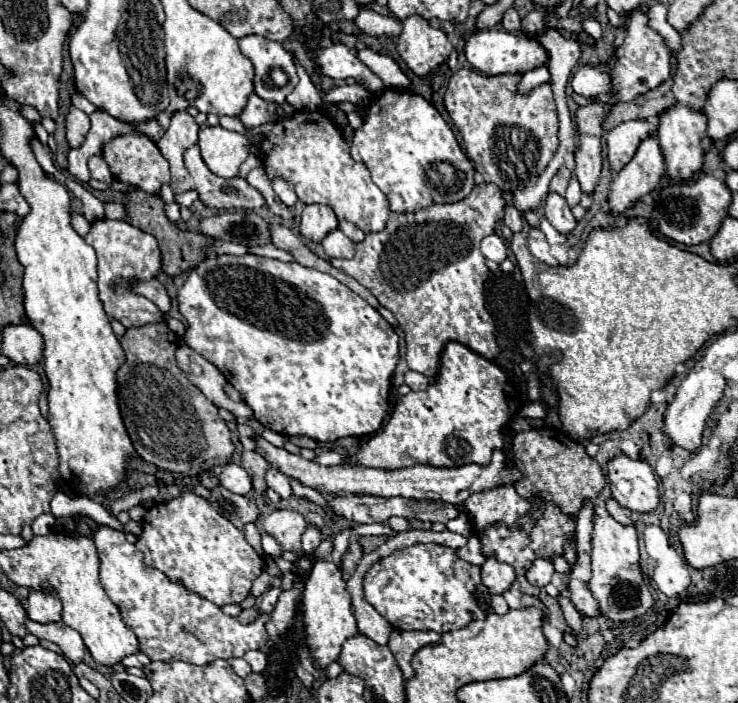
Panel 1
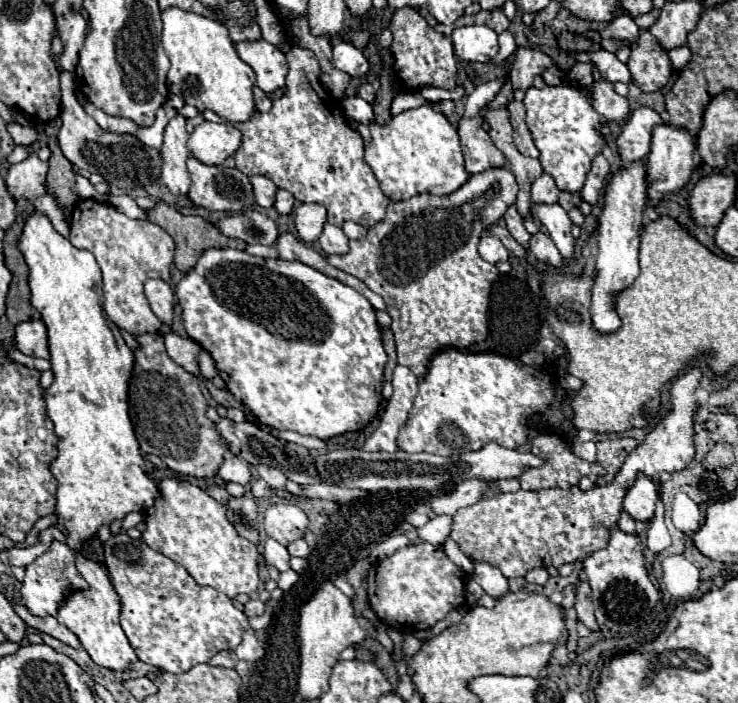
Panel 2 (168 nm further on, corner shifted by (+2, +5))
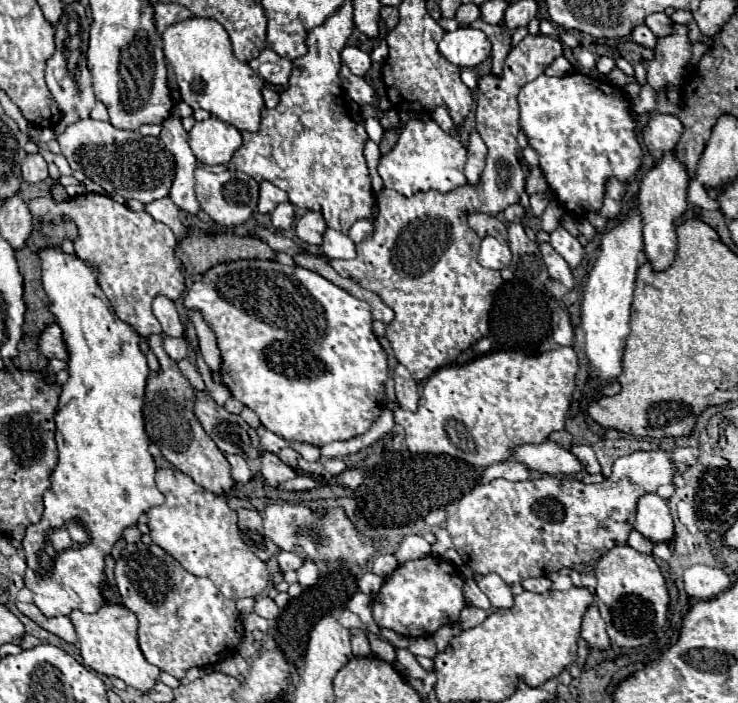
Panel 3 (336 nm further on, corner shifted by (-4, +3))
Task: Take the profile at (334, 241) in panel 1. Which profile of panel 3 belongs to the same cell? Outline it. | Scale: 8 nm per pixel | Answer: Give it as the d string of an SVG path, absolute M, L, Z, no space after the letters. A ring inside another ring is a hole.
M332 228L326 230L324 234L324 242L322 242L322 252L332 260L332 258L354 258L356 256L356 250L354 250L354 242L342 234L342 232L336 232Z

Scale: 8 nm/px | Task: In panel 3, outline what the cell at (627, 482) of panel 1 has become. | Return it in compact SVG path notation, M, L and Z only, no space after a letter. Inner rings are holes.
M644 494L638 500L638 514L634 528L650 542L670 542L674 536L674 522L670 516L668 502L658 494Z

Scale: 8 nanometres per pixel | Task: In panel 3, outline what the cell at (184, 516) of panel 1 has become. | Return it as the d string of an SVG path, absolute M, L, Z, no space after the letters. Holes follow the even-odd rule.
M174 468L156 470L156 484L166 496L166 502L148 510L152 542L172 554L194 576L210 578L226 598L260 596L268 586L268 568L242 542L238 514L228 508L226 498L202 490L190 476Z

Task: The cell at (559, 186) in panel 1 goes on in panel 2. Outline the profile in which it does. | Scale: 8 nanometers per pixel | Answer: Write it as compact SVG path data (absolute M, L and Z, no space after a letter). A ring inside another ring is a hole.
M542 174L532 184L532 202L534 204L554 204L558 202L558 194L560 190L556 188L556 182L548 174Z

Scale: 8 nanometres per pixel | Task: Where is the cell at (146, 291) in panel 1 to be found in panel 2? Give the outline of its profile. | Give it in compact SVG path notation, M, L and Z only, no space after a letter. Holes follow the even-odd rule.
M160 278L146 280L146 298L148 298L154 314L164 324L172 324L172 310L174 310L174 292L172 292L172 288Z

